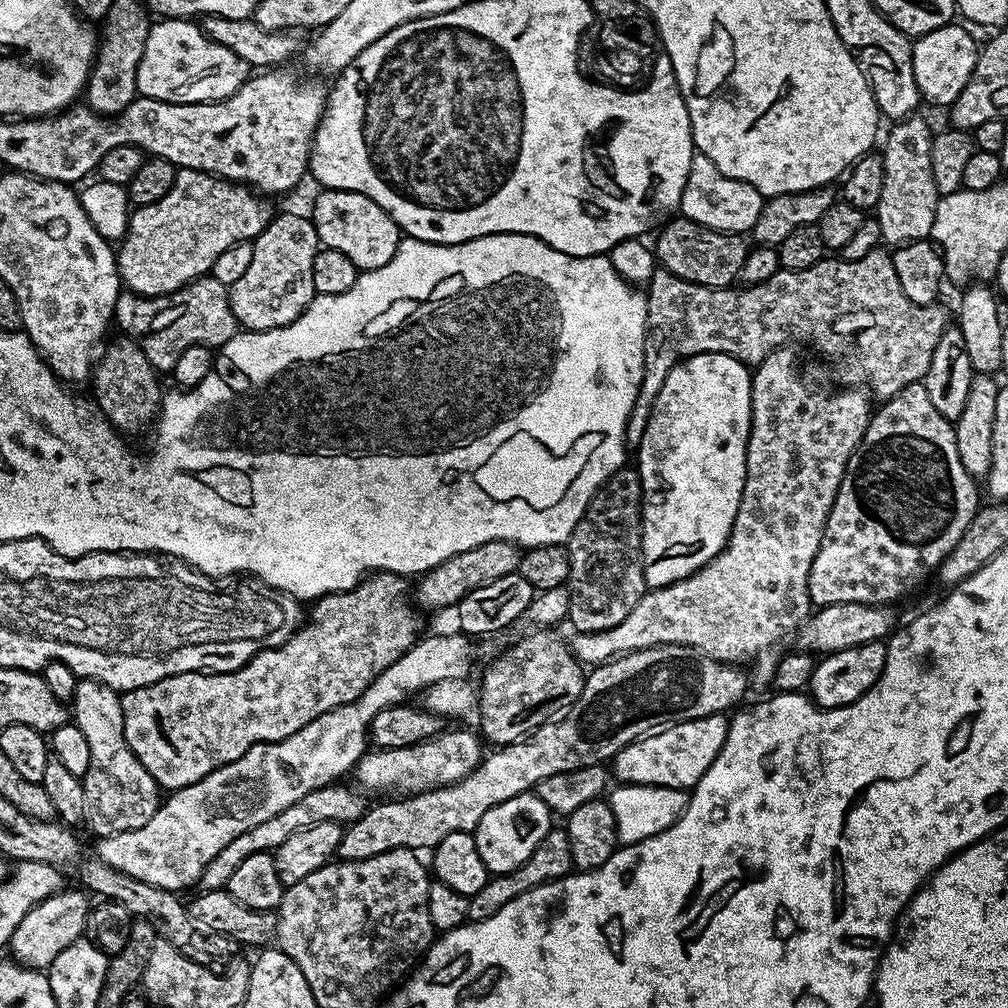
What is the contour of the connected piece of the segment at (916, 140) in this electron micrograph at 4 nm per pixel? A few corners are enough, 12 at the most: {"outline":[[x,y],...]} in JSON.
{"outline":[[920,114],[884,140],[874,219],[885,245],[932,235],[941,194]]}

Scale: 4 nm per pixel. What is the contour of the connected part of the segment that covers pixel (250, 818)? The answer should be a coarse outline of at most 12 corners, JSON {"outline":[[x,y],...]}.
{"outline":[[469,637],[417,639],[322,714],[99,841],[176,894],[238,834],[341,779],[374,714],[469,674]]}

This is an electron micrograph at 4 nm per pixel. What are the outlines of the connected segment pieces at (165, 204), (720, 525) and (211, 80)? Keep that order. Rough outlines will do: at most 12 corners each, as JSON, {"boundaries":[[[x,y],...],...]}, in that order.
{"boundaries":[[[181,167],[119,241],[123,287],[169,296],[274,218],[251,187]],[[752,372],[666,374],[638,449],[649,589],[723,550],[746,478]],[[199,23],[149,27],[140,96],[211,104],[233,96],[249,64]]]}

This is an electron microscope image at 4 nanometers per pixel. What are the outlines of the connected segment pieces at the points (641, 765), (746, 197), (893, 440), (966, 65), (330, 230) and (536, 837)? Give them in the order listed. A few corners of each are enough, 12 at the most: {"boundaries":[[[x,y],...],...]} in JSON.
{"boundaries":[[[727,715],[670,724],[618,750],[620,784],[691,790]],[[696,154],[678,212],[748,234],[765,199]],[[923,383],[873,411],[810,566],[895,605],[977,508]],[[953,22],[912,40],[914,82],[950,106],[970,82],[978,43]],[[324,190],[310,211],[321,245],[360,270],[386,266],[402,239],[386,210]],[[524,792],[482,814],[474,833],[489,873],[512,872],[553,827]]]}

